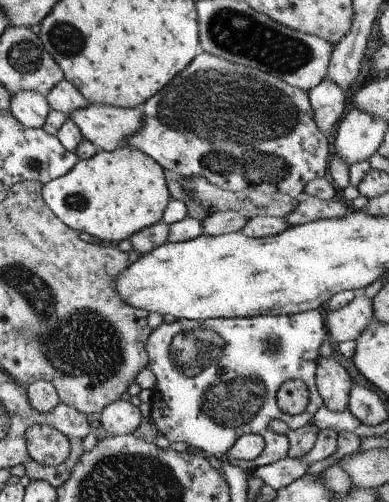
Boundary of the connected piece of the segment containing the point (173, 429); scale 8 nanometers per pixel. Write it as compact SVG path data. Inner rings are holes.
M311 309L305 312L290 314L290 315L257 315L257 316L234 316L231 318L214 318L214 319L175 319L173 322L162 322L158 324L153 330L150 331L146 338L144 347L147 353L148 359L145 368L149 369L153 376L156 378L155 385L153 386L152 397L149 402L150 411L148 418L156 426L156 429L170 442L185 442L188 446L193 446L194 449L201 450L205 456L215 456L216 459L223 458L231 464L231 466L239 466L243 470L253 472L257 467L268 465L282 459L286 456L287 448L289 446L287 437L283 434L273 434L267 430L267 421L269 419L279 419L283 423L287 424L288 428L295 430L295 428L301 428L305 424L310 424L313 416L313 412L322 405L321 397L316 389L316 366L317 360L319 360L319 345L323 342L323 339L327 338L326 329L324 328L323 310ZM289 379L299 379L304 382L308 392L308 403L306 404L304 411L293 416L287 413L281 412L276 406L276 392L277 386L281 386L283 382ZM246 434L258 434L263 438L264 445L261 454L250 461L244 461L243 459L234 459L229 457L227 451L237 437Z

